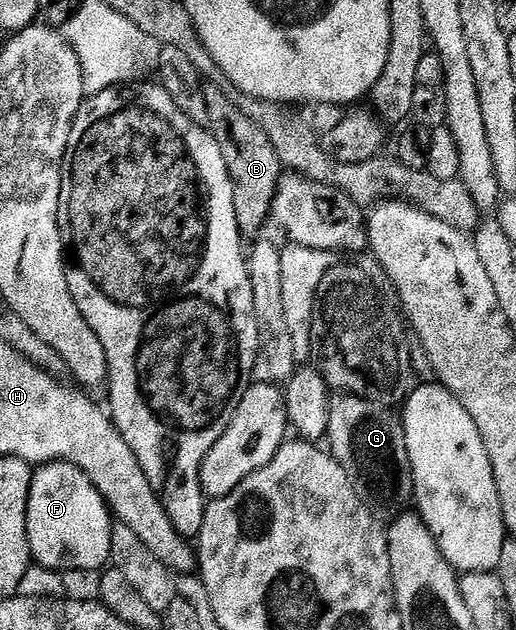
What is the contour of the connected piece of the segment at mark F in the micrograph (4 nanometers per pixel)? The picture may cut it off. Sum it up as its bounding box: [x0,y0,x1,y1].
[27,462,114,574]

